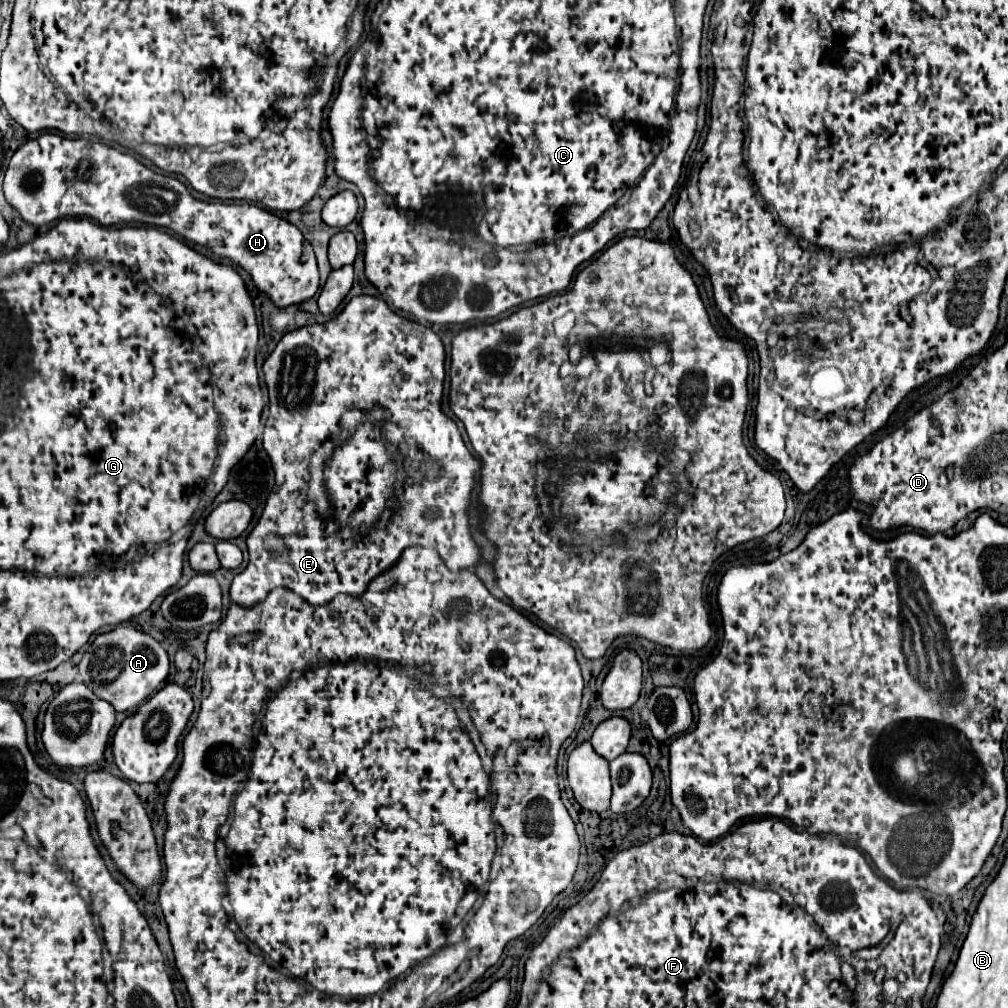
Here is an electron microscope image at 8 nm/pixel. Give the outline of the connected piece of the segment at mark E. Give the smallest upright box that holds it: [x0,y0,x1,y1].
[230,296,480,606]

